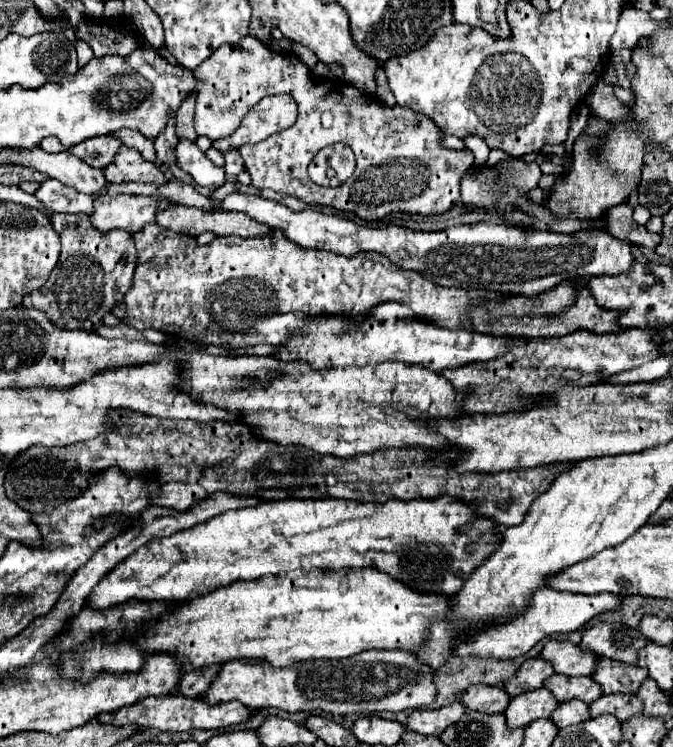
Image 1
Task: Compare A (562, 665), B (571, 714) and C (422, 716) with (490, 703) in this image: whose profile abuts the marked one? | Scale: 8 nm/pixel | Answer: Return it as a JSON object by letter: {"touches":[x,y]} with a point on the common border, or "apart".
{"A":"apart","B":"apart","C":{"touches":[462,703]}}

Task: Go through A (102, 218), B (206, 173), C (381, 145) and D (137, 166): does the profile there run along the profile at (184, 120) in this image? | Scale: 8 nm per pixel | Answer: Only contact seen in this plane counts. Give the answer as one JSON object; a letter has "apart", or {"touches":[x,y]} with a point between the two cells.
{"A":"apart","B":{"touches":[187,139]},"C":{"touches":[194,113]},"D":"apart"}

